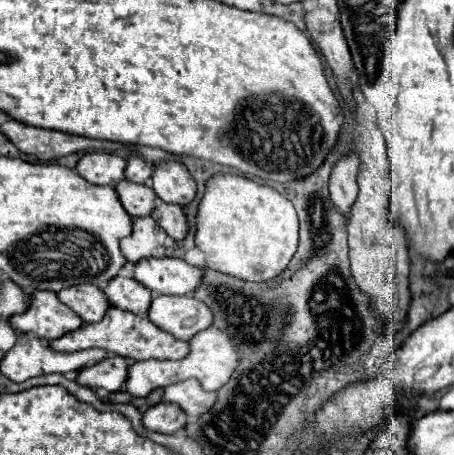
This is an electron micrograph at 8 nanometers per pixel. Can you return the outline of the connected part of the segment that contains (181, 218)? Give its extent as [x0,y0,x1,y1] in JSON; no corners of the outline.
[152,202,188,240]

